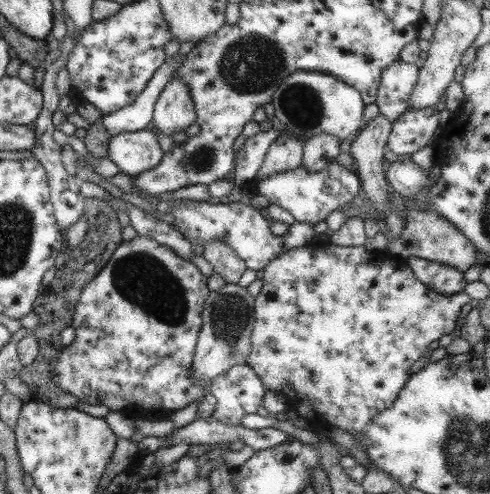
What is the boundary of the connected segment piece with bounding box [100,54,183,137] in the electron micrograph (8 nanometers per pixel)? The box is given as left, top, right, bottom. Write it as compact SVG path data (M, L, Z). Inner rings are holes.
M181 54L167 58L164 64L155 70L145 89L135 98L133 103L101 116L100 123L106 130L107 136L117 136L121 133L148 128L147 124L152 120L157 96L167 86L173 71L177 70L181 61L183 61Z

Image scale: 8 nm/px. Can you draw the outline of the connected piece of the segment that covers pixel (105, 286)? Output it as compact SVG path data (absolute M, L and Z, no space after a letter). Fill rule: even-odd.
M135 236L129 241L122 241L108 258L107 264L82 288L79 301L75 306L70 326L74 330L74 339L69 345L65 345L56 356L54 364L54 383L57 390L72 394L83 404L98 404L107 406L111 410L119 411L129 418L153 418L155 414L163 411L175 412L187 406L193 400L202 400L205 394L207 382L196 380L192 377L192 354L195 348L196 338L201 326L200 317L206 296L210 293L206 278L199 269L191 262L175 255L171 249L161 245L148 236Z

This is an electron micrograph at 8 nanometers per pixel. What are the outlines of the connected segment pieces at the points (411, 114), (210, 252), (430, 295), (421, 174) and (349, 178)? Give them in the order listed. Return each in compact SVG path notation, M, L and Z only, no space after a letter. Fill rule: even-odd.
M431 106L405 111L391 123L386 146L393 154L410 156L429 144L439 125L439 112Z
M222 240L205 244L201 256L211 265L213 272L223 278L224 284L237 283L246 269L243 260Z
M333 241L323 248L305 244L280 254L277 259L272 260L266 268L262 270L262 287L257 296L254 296L254 319L251 331L251 351L246 360L246 365L257 375L262 382L265 392L275 390L281 392L286 398L293 398L295 402L295 412L299 416L306 415L323 418L325 424L333 428L344 429L347 434L355 437L355 434L362 434L369 426L371 419L386 408L391 408L397 398L399 391L405 386L407 379L412 374L409 371L411 364L423 356L423 352L428 348L435 346L436 342L445 336L451 334L455 328L456 314L462 314L465 311L471 299L463 291L444 295L436 293L427 288L422 282L419 282L403 259L395 259L386 254L374 251L366 251L363 242L336 242Z
M410 160L395 161L389 164L384 176L391 190L408 199L426 186L429 191L433 185L429 183L429 172L419 168Z
M332 163L331 165L323 168L323 170L313 173L307 172L303 167L299 166L291 171L285 171L283 173L275 173L273 175L267 175L267 177L258 180L255 186L255 194L264 196L267 199L268 204L276 204L286 210L297 222L306 222L307 224L317 225L321 220L325 220L325 217L334 210L339 208L343 209L343 204L352 202L359 192L360 182L356 177L357 174L354 169L345 169L341 165Z

